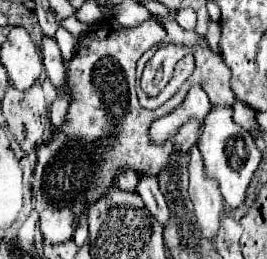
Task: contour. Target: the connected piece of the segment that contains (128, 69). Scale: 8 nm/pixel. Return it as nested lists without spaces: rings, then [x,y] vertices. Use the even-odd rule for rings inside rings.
[[[110,19],[106,23],[100,23],[96,27],[96,31],[90,31],[82,37],[82,41],[78,43],[78,51],[72,57],[72,61],[68,63],[68,71],[70,71],[70,89],[72,89],[72,99],[70,99],[70,109],[68,109],[68,119],[62,125],[62,129],[58,133],[52,135],[48,145],[38,147],[38,163],[36,163],[36,171],[32,177],[32,193],[34,193],[34,203],[36,203],[36,211],[40,215],[40,231],[44,235],[44,239],[48,243],[64,243],[68,239],[72,239],[78,217],[84,209],[88,209],[90,203],[98,201],[102,197],[102,193],[106,193],[106,189],[110,185],[114,185],[114,177],[118,167],[132,167],[136,171],[146,171],[150,175],[158,175],[164,167],[164,163],[170,161],[170,155],[178,149],[178,151],[188,151],[190,147],[196,145],[201,125],[196,120],[190,120],[180,127],[180,133],[172,135],[170,141],[164,141],[162,145],[154,145],[154,141],[148,139],[148,129],[150,125],[166,115],[172,113],[186,97],[192,83],[200,83],[204,87],[204,91],[208,93],[208,98],[213,105],[232,106],[236,101],[232,89],[230,89],[230,69],[224,65],[222,57],[208,51],[208,55],[198,55],[196,57],[196,69],[194,73],[186,79],[186,83],[180,87],[180,91],[168,101],[164,103],[164,107],[160,107],[158,111],[148,111],[144,107],[140,107],[138,99],[136,99],[136,87],[134,87],[134,73],[136,73],[136,61],[156,43],[160,43],[164,39],[164,27],[150,19],[138,27],[122,27],[116,19]]]

